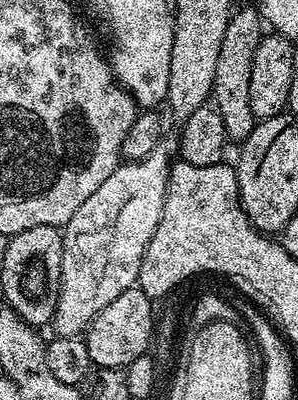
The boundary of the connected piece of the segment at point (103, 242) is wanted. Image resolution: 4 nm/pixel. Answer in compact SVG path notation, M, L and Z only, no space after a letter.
M161 144L137 162L121 161L110 177L86 199L62 227L62 276L51 325L59 336L80 336L88 325L126 288L140 281L142 256L158 228L166 200L168 171L174 150Z

